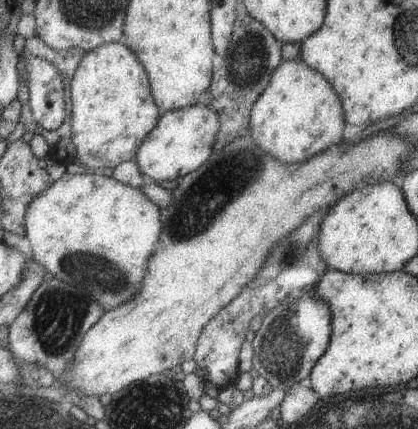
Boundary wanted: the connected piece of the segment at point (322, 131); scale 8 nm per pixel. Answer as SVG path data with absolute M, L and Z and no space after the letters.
M301 58L295 61L283 60L277 66L277 69L272 73L269 85L252 105L250 116L250 133L253 139L265 151L273 153L275 157L279 157L285 163L305 161L311 155L323 151L325 147L341 142L343 140L343 128L347 124L340 97L334 91L329 80L321 72L310 68Z

